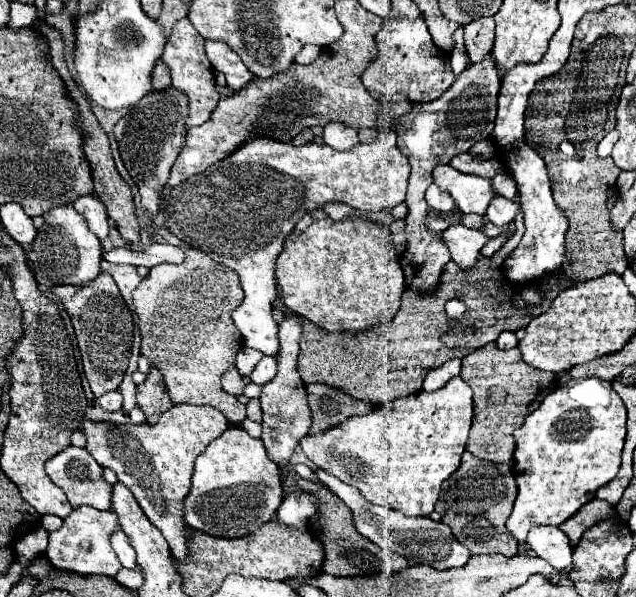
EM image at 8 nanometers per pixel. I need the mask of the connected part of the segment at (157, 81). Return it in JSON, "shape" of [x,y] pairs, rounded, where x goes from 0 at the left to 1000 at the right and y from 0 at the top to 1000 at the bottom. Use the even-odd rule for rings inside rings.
{"shape":[[[252,102],[252,109],[242,119],[242,129],[239,129],[239,146],[242,149],[261,149],[267,142],[267,136],[270,136],[267,132],[267,112]]]}

